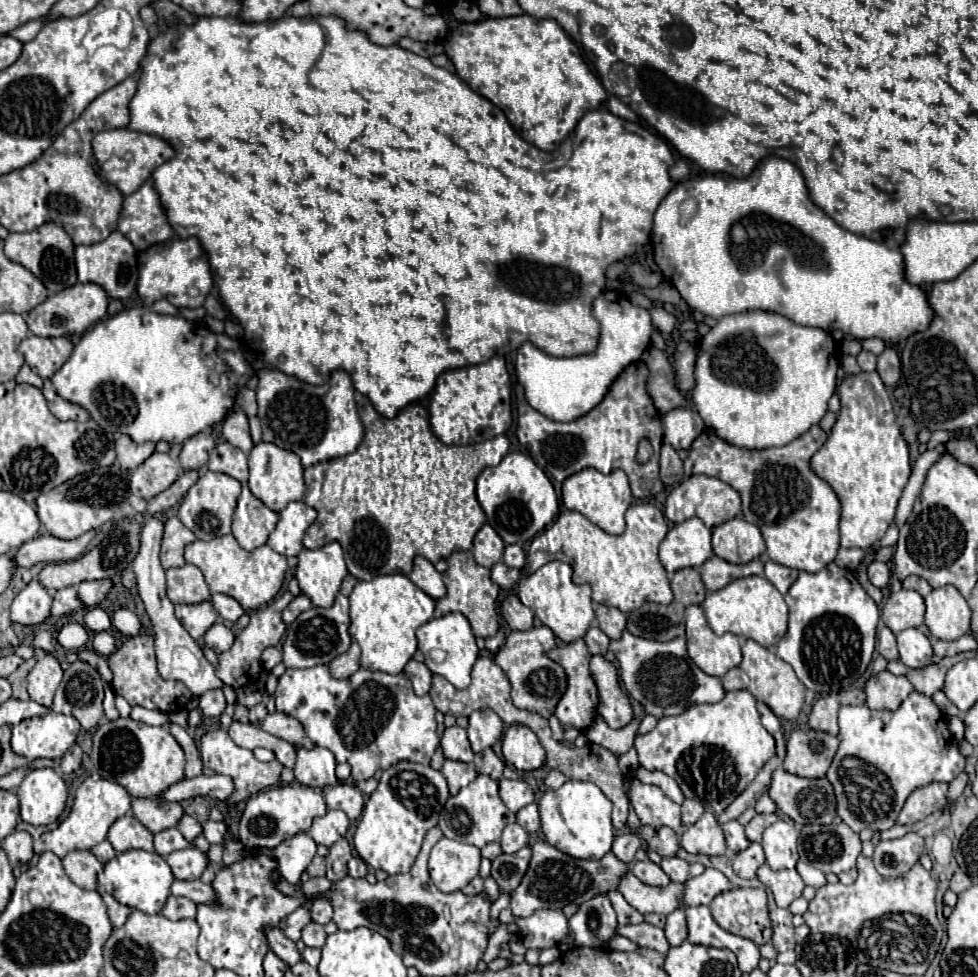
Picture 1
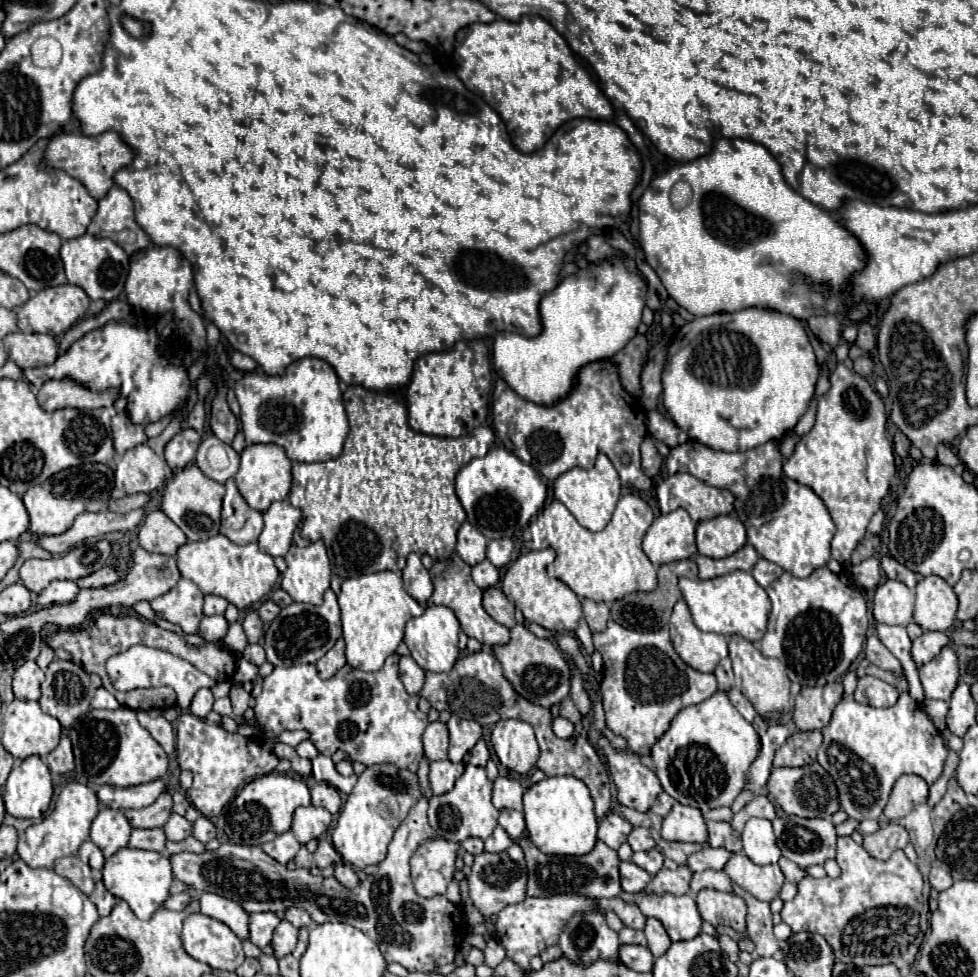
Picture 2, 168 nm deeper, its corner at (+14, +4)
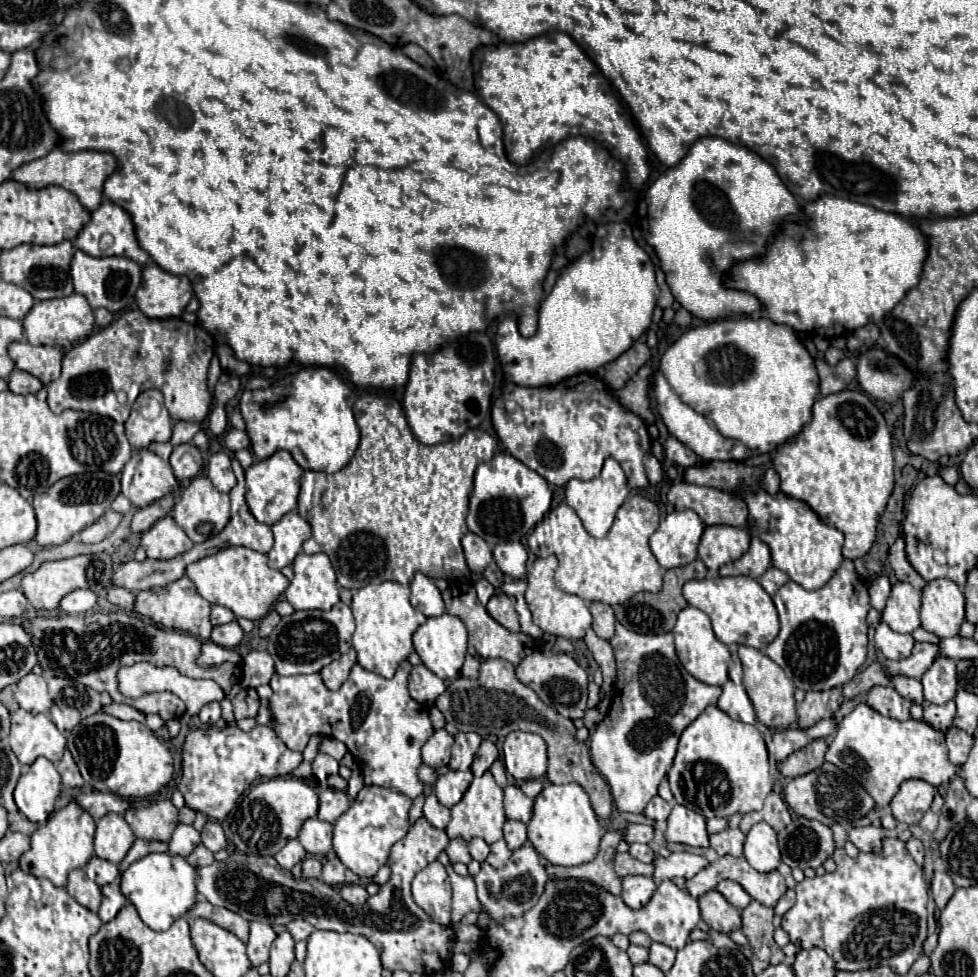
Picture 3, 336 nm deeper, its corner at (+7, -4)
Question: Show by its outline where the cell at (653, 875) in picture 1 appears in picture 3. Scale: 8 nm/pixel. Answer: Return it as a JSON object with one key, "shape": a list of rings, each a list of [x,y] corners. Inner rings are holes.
{"shape":[[[627,876],[627,878],[623,878],[623,894],[621,894],[621,898],[629,908],[641,908],[641,906],[645,906],[649,902],[655,888],[657,886],[655,886],[653,878]]]}

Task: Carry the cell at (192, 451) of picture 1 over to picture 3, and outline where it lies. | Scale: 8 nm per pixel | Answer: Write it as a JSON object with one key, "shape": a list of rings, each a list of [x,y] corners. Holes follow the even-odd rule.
{"shape":[[[179,444],[175,446],[173,454],[171,454],[171,466],[173,472],[177,476],[177,480],[191,480],[199,474],[201,466],[203,466],[203,458],[201,452],[195,444]]]}

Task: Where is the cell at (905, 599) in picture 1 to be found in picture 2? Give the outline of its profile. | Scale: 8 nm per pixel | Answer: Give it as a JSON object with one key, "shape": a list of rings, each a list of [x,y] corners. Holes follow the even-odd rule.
{"shape":[[[886,580],[876,588],[872,610],[876,622],[908,626],[912,622],[912,610],[914,592],[906,584],[898,580]]]}

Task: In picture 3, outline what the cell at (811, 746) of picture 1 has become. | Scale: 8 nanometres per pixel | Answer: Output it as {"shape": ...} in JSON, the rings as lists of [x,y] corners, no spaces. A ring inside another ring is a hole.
{"shape":[[[823,738],[807,744],[805,748],[793,752],[787,760],[781,762],[779,770],[785,778],[797,778],[807,772],[813,772],[825,762],[825,752],[827,752],[827,742]]]}

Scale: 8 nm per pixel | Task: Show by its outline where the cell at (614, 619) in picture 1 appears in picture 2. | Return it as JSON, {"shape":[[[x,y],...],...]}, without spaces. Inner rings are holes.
{"shape":[[[582,600],[582,608],[584,608],[584,618],[590,626],[592,632],[600,632],[606,630],[606,622],[610,618],[610,610],[604,602],[594,602],[594,600]]]}

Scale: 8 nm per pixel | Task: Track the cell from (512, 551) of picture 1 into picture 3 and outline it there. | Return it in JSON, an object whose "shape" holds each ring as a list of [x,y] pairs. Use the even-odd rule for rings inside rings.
{"shape":[[[503,542],[493,548],[493,558],[499,570],[511,578],[521,578],[527,566],[527,550],[519,542]]]}

